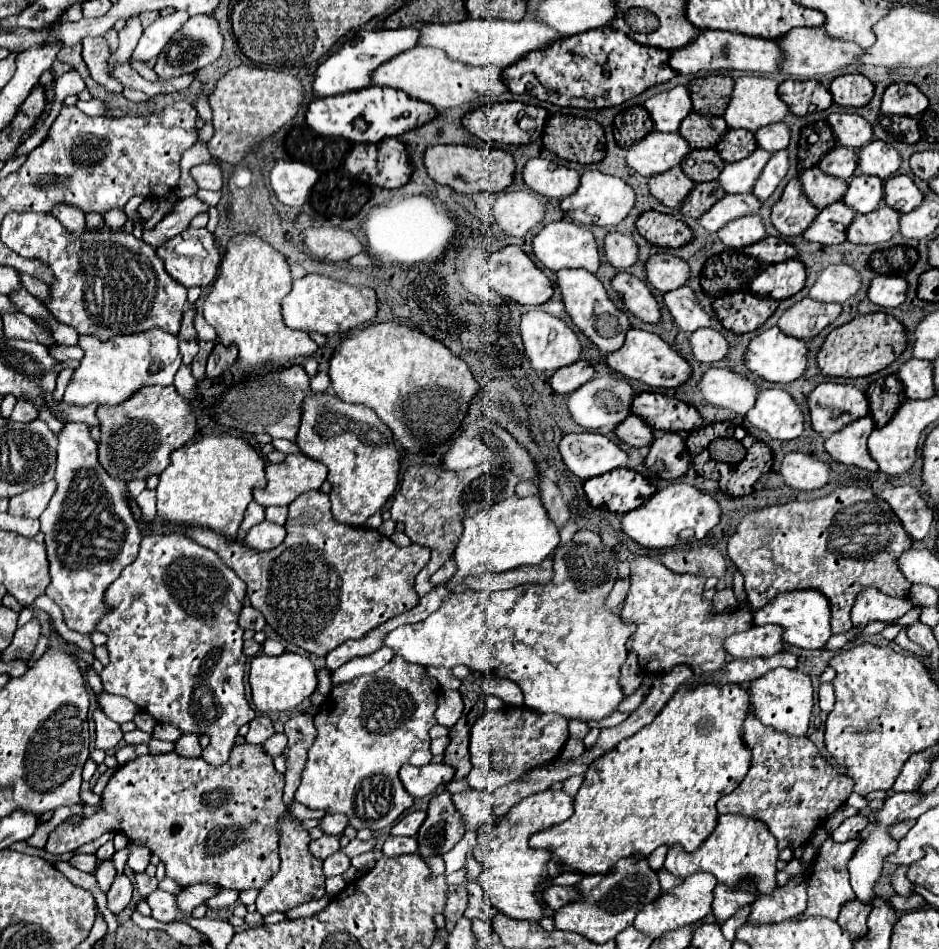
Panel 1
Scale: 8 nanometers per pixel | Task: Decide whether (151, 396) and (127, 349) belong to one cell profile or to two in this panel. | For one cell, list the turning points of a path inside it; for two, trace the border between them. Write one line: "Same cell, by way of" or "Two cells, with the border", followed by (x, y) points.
Two cells, with the border (97, 406), (114, 406), (124, 403), (132, 395), (135, 395), (135, 392), (141, 391), (144, 387), (169, 387), (173, 385)

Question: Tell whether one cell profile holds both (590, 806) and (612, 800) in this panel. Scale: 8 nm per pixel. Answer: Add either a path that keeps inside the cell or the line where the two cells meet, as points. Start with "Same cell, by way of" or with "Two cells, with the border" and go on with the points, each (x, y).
Same cell, by way of (601, 803)

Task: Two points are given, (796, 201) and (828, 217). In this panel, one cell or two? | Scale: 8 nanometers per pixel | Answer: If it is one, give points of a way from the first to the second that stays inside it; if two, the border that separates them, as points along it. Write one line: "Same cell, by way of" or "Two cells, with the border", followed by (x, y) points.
Two cells, with the border (802, 235), (804, 234), (804, 231), (806, 231), (806, 229), (814, 222), (814, 219), (817, 218), (818, 213), (820, 213), (820, 210)

